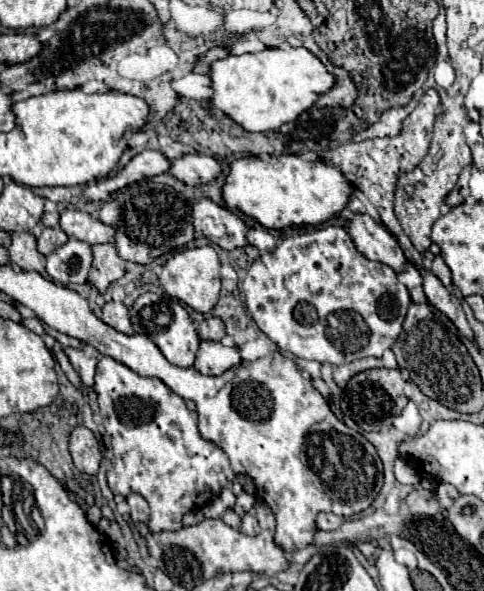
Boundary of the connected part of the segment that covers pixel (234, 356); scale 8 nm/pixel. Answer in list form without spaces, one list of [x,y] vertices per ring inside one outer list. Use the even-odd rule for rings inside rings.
[[[200,342],[194,368],[208,376],[218,376],[240,362],[236,348],[226,348],[220,342]]]

